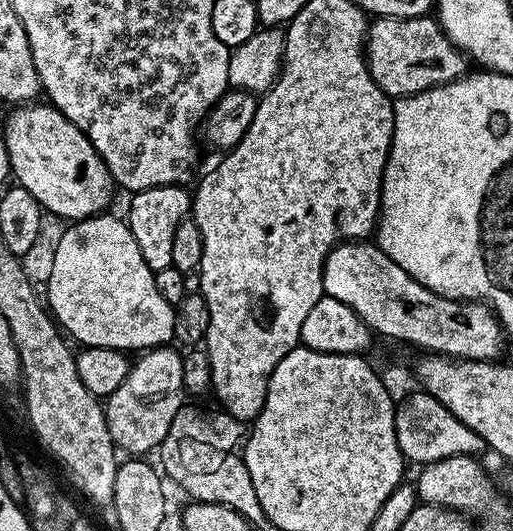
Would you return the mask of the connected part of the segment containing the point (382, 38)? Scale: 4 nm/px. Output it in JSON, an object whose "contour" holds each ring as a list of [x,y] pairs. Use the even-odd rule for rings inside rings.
{"contour":[[[435,16],[423,17],[377,17],[368,26],[366,38],[366,60],[370,75],[378,83],[383,93],[395,99],[408,97],[411,93],[421,93],[427,89],[433,89],[439,85],[445,85],[451,81],[465,76],[466,58],[458,46],[444,33],[439,20]]]}

